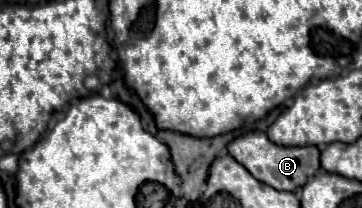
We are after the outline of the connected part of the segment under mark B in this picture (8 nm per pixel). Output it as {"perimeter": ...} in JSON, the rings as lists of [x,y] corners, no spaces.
{"perimeter":[[[248,132],[228,144],[228,152],[260,182],[288,192],[300,192],[300,188],[320,170],[318,146],[278,146],[264,132]]]}

